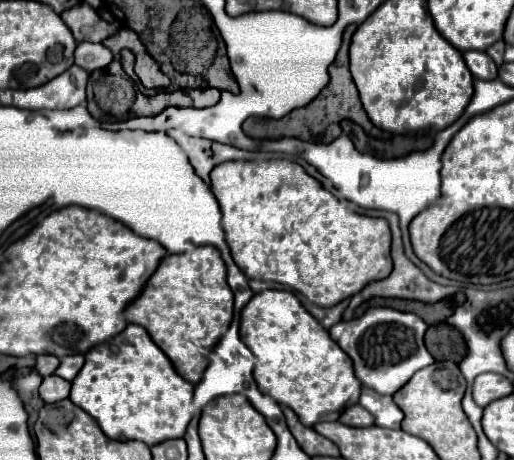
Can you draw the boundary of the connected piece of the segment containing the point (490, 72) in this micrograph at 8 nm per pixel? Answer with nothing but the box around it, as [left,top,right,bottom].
[463,52,497,80]

